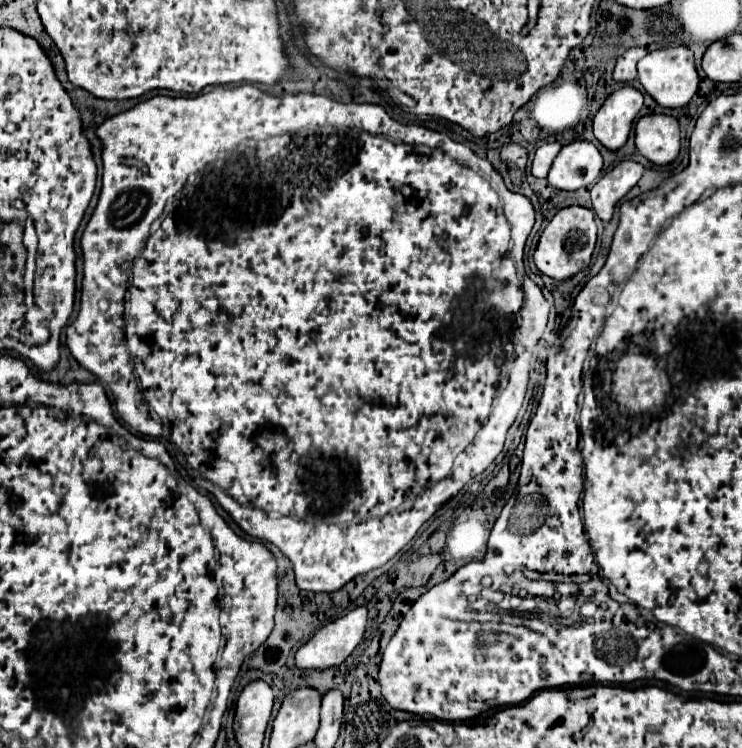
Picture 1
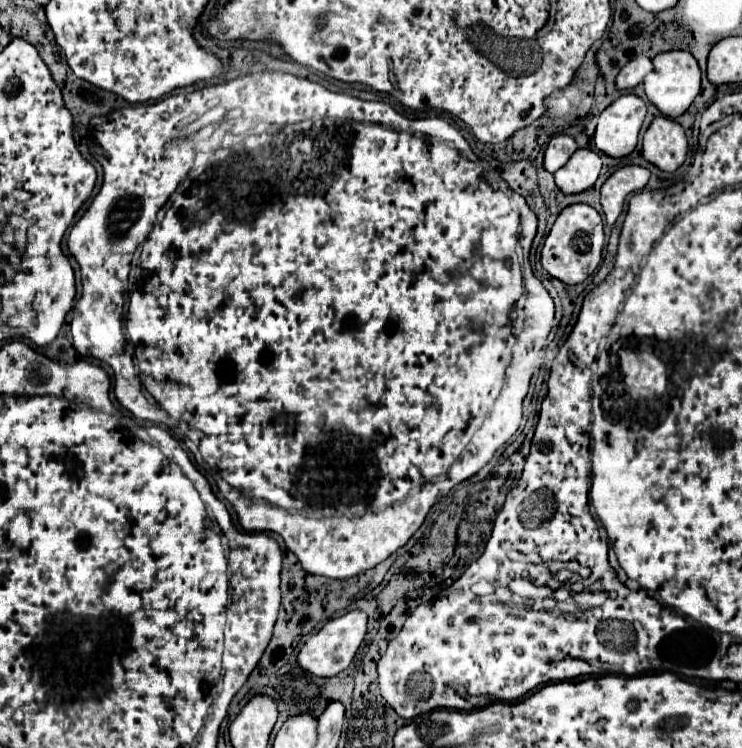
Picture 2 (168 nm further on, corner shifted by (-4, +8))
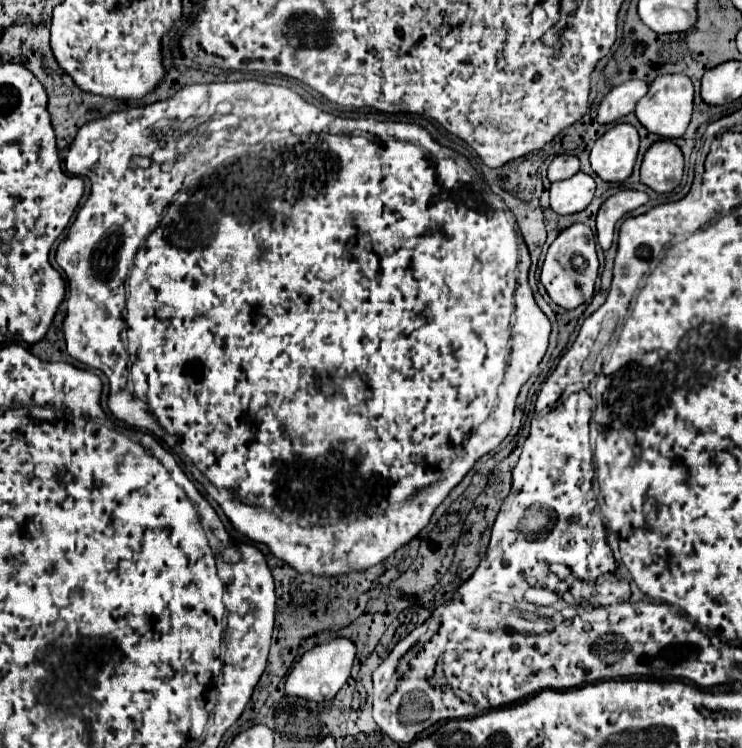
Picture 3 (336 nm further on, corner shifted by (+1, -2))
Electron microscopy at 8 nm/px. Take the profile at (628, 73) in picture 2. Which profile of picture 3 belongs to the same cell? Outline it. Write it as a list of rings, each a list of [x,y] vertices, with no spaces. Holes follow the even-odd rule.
[[[627,81],[615,89],[611,89],[599,105],[597,123],[609,125],[617,119],[635,111],[637,101],[647,93],[647,83],[643,81]]]

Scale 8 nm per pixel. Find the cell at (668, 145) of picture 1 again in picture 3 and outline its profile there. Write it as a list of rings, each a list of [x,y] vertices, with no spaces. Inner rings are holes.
[[[673,141],[653,143],[641,163],[641,183],[655,193],[671,193],[683,179],[683,153]]]

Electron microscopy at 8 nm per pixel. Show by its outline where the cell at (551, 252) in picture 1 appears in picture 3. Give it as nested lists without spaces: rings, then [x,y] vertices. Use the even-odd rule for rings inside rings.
[[[575,223],[569,229],[561,231],[559,237],[551,243],[545,263],[541,267],[541,283],[547,289],[553,303],[571,311],[571,309],[577,309],[579,305],[591,301],[591,297],[595,293],[597,271],[599,271],[599,261],[597,261],[597,253],[595,253],[595,237],[587,225]]]

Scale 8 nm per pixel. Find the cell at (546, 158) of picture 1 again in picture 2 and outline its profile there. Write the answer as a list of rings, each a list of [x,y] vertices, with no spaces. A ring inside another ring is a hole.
[[[554,135],[544,151],[544,169],[550,173],[558,171],[576,149],[578,145],[570,135]]]

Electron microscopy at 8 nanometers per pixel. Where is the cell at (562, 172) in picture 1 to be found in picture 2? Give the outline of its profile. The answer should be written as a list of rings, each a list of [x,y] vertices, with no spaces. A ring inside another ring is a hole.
[[[576,149],[564,167],[554,173],[556,185],[562,193],[580,193],[592,187],[600,175],[602,159],[594,149]]]

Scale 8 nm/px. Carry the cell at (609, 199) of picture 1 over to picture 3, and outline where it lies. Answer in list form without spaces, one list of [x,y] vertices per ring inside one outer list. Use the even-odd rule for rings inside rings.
[[[619,191],[601,205],[597,215],[597,243],[603,251],[607,251],[613,243],[613,231],[617,221],[647,203],[647,199],[649,197],[643,191]]]

